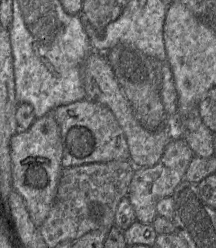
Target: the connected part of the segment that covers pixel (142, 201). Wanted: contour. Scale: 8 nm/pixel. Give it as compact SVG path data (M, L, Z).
M173 137L166 146L161 159L152 167L136 168L129 185L127 197L134 208L136 220L143 224L152 224L156 218L157 202L171 197L175 188L185 179L189 163L195 156L193 150L182 137Z

